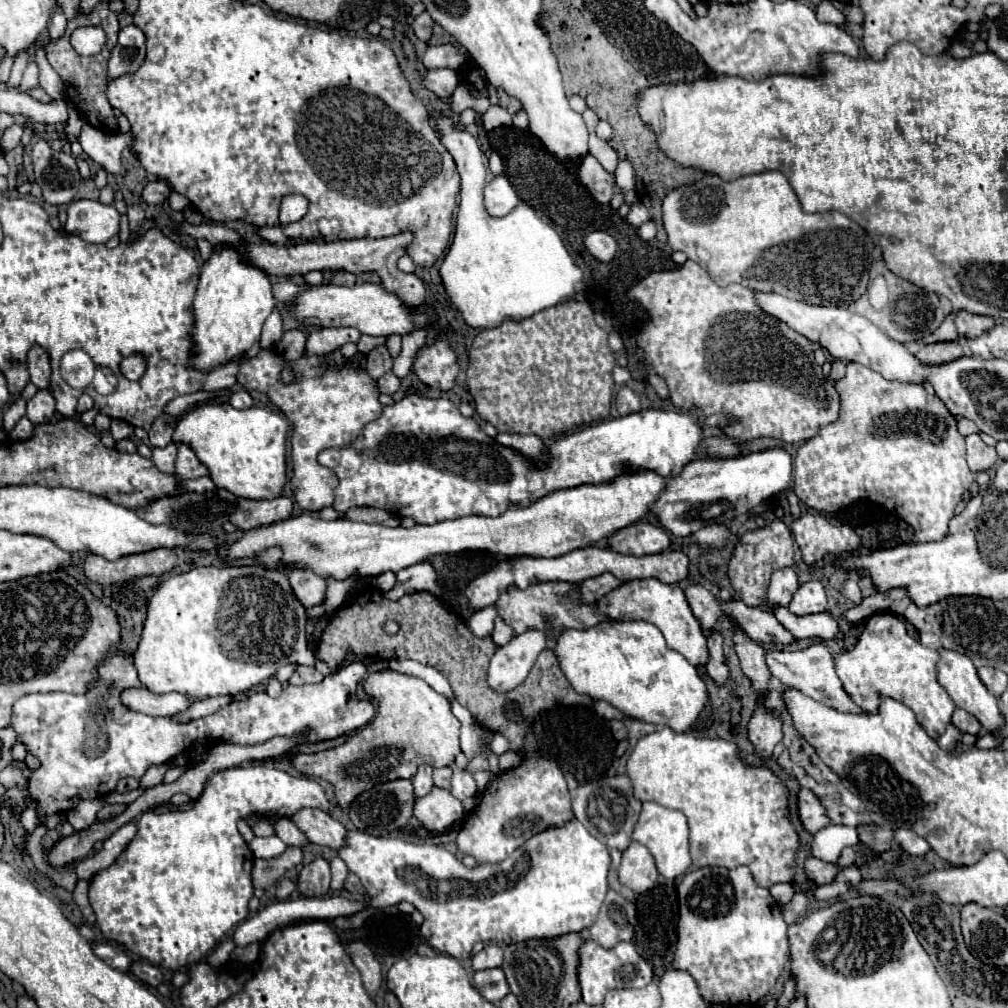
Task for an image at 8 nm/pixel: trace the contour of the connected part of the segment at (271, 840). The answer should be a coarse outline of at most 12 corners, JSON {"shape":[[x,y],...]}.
{"shape":[[277,835],[253,837],[249,849],[255,857],[271,859],[287,845]]}

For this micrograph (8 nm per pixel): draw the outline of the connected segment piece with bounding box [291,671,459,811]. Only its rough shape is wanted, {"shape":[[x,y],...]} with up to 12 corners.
{"shape":[[423,679],[363,683],[377,715],[343,745],[293,753],[335,787],[371,787],[445,767],[459,751],[451,701]]}

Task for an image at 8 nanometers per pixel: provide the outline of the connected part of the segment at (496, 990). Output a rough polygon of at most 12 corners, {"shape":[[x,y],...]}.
{"shape":[[501,969],[477,971],[477,991],[491,1003],[509,993]]}

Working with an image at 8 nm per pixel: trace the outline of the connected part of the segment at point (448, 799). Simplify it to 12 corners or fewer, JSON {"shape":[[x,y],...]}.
{"shape":[[433,787],[413,815],[433,833],[465,817],[451,791]]}

